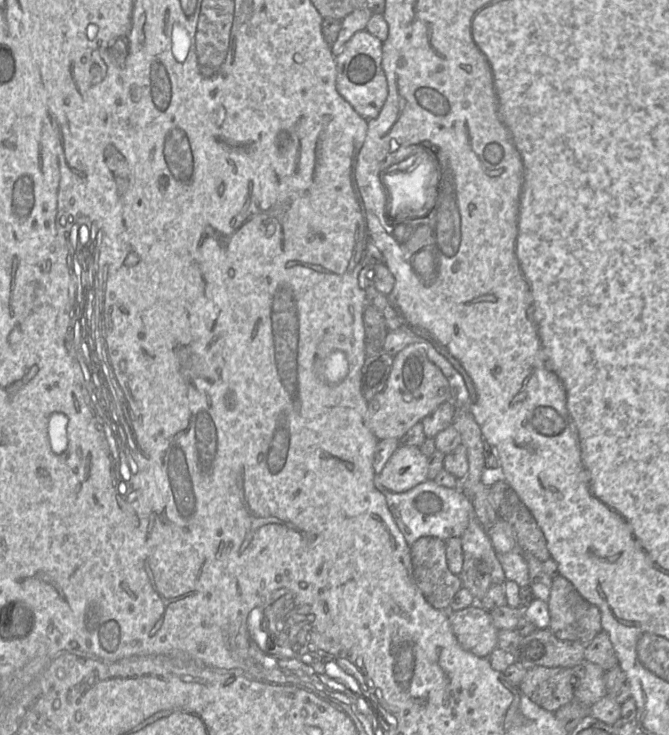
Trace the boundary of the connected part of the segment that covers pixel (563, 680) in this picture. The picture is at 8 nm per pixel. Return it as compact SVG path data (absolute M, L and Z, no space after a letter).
M535 666L519 684L519 690L549 712L574 700L575 678L572 668Z

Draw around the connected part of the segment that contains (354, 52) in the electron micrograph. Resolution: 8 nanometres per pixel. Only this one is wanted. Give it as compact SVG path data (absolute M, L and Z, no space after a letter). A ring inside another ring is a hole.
M366 29L356 32L336 54L336 88L339 94L365 120L376 118L388 96L388 84L382 68L383 42Z

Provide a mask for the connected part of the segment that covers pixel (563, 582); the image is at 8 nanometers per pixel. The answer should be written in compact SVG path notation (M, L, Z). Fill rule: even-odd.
M564 577L553 578L549 600L549 630L561 640L580 642L587 645L602 631L601 612L598 607L586 601L575 587Z

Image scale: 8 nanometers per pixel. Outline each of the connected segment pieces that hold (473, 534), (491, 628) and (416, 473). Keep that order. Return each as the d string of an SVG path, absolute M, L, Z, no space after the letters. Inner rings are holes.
M476 514L471 518L468 527L460 538L463 551L463 568L459 576L462 586L467 588L472 596L477 599L483 597L491 586L504 584L507 580L505 573L492 542Z
M477 605L469 606L458 611L448 611L448 618L454 635L463 649L478 657L489 657L498 646L499 629L493 624L490 613Z
M399 445L379 473L379 479L390 491L407 491L428 479L428 458L417 446Z

